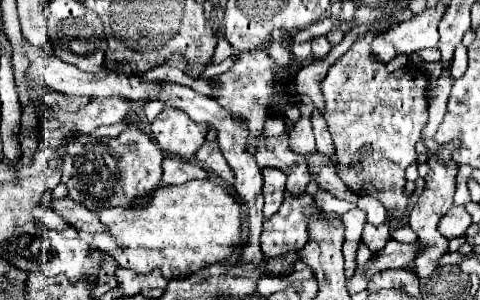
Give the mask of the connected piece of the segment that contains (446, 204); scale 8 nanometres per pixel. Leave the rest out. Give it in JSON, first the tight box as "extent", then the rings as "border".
{"extent":[408,142,458,276],"border":[[[452,142],[448,146],[442,146],[438,152],[438,156],[432,156],[428,158],[428,164],[430,164],[430,174],[426,176],[426,186],[424,186],[424,192],[414,200],[412,204],[412,212],[408,216],[408,226],[412,228],[412,232],[418,234],[418,242],[422,244],[422,250],[416,254],[416,268],[418,268],[418,276],[426,276],[430,274],[434,268],[436,268],[436,260],[440,258],[442,252],[448,250],[448,240],[442,238],[442,234],[438,234],[436,226],[438,226],[438,220],[454,206],[452,204],[452,196],[454,196],[454,190],[456,190],[456,164],[452,162],[452,150],[458,146],[458,142]]]}

